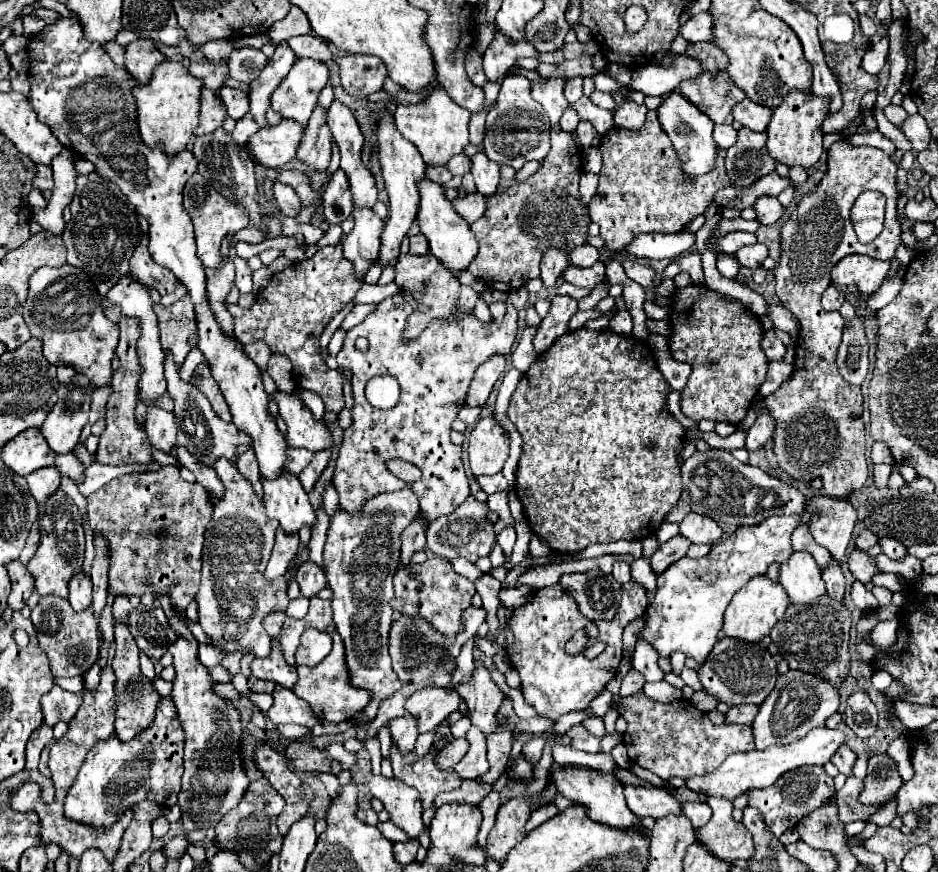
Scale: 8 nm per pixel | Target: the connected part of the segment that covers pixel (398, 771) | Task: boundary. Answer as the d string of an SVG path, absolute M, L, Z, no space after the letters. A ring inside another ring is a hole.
M396 743L390 745L390 761L394 767L394 775L418 789L424 809L434 807L434 799L438 793L454 791L464 781L454 769L440 769L436 765L438 751L438 747L432 747L428 755L418 755L416 751L402 753Z

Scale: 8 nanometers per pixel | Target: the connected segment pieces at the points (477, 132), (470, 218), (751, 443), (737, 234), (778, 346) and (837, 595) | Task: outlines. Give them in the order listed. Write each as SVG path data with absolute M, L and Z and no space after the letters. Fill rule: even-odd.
M472 113L469 121L469 141L482 148L485 136L485 119L486 113Z
M476 191L476 193L468 193L466 197L462 199L454 199L454 209L468 221L468 223L474 223L476 219L480 219L480 215L484 215L484 205L486 205L486 199Z
M758 415L756 423L748 429L746 437L746 449L748 451L758 451L762 449L768 441L772 441L774 435L774 419L770 415Z
M734 231L717 240L718 248L722 249L724 253L736 253L746 243L756 243L756 235L746 233L746 231Z
M766 331L764 333L764 339L762 339L762 349L768 357L768 361L782 361L784 353L786 353L786 347L782 345L782 341L774 335L774 331Z
M832 557L828 567L822 569L822 579L826 581L826 591L828 595L832 595L836 601L842 601L842 595L844 595L844 573L840 569L840 563Z

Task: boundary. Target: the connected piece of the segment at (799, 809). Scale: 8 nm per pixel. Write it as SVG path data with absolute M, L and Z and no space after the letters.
M814 765L814 767L798 767L792 771L786 771L774 785L764 789L750 789L746 795L748 795L748 807L758 809L760 817L770 827L770 831L780 837L786 829L796 827L796 823L804 819L808 811L818 809L832 793L834 793L832 777L826 775L824 767Z

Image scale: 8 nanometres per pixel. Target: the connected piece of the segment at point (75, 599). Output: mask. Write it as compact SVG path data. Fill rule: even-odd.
M76 573L70 579L68 585L70 585L68 601L72 603L74 611L84 611L84 607L88 607L92 603L92 581L90 581L90 575Z

